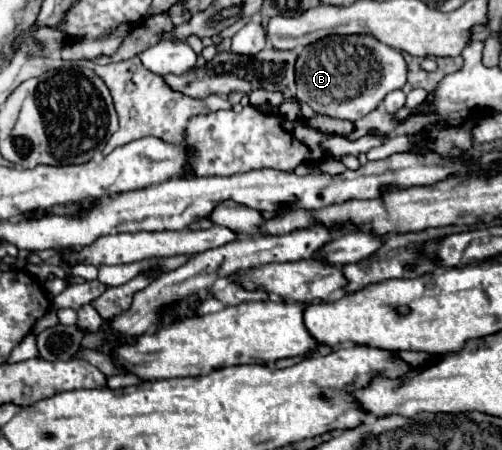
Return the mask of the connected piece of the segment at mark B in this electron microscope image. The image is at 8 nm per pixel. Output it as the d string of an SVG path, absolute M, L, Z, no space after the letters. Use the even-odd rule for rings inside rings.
M327 36L301 50L295 78L299 100L309 104L317 114L357 120L375 110L389 92L405 86L407 64L401 52L381 44L373 36ZM363 74L371 74L371 78Z

